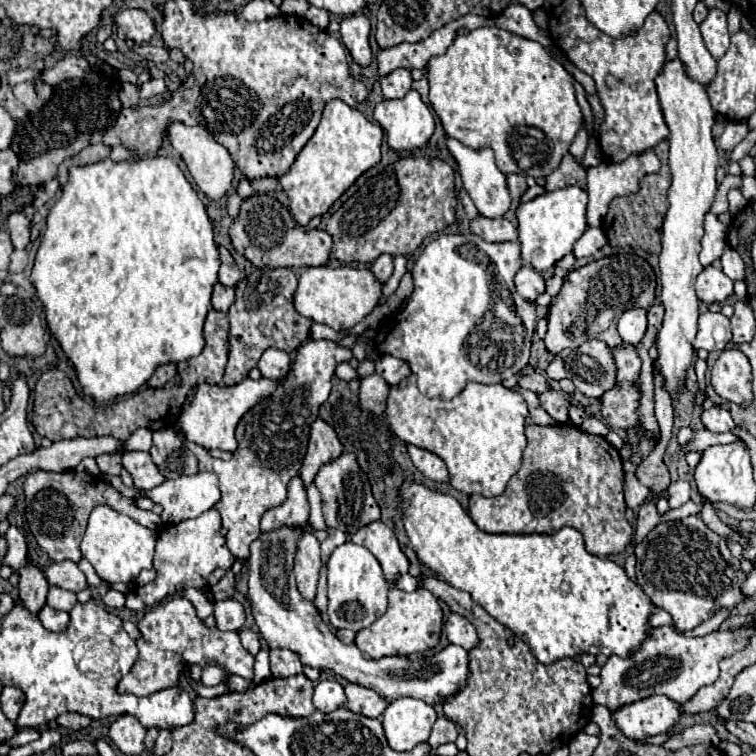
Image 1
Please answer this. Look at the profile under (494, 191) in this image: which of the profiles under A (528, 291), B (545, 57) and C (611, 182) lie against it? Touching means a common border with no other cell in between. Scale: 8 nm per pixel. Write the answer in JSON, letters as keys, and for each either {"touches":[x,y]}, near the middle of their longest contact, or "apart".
{"A":"apart","B":{"touches":[479,148]},"C":"apart"}

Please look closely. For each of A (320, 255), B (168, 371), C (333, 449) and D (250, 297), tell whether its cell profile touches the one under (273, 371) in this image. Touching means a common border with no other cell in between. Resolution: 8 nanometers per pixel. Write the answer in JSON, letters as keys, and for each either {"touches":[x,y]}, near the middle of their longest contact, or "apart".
{"A":"apart","B":"apart","C":"apart","D":{"touches":[273,346]}}

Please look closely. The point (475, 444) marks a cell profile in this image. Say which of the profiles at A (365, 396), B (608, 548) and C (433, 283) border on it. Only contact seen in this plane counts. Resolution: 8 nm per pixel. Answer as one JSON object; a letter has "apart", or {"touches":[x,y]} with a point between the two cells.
{"A":{"touches":[385,399]},"B":{"touches":[514,474]},"C":{"touches":[455,395]}}

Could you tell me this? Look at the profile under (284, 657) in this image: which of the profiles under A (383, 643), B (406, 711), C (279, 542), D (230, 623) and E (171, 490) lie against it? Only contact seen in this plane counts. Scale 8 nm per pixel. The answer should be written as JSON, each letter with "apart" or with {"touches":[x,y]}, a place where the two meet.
{"A":"apart","B":"apart","C":{"touches":[292,651]},"D":"apart","E":"apart"}

